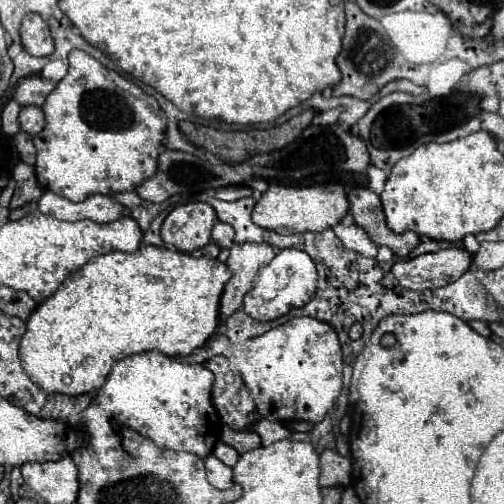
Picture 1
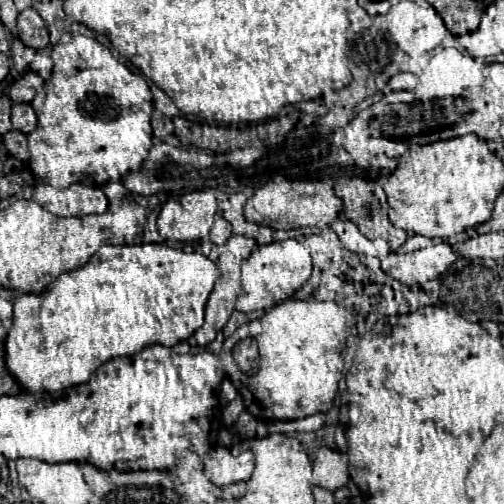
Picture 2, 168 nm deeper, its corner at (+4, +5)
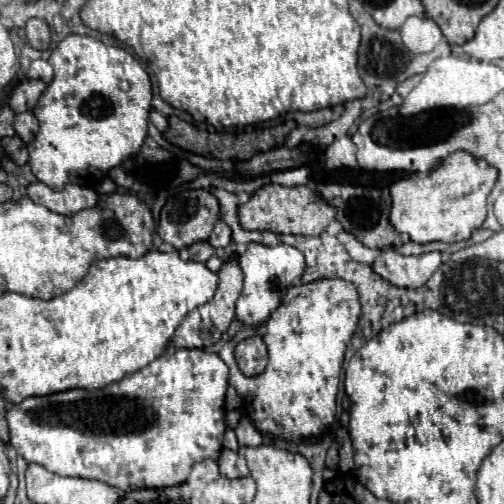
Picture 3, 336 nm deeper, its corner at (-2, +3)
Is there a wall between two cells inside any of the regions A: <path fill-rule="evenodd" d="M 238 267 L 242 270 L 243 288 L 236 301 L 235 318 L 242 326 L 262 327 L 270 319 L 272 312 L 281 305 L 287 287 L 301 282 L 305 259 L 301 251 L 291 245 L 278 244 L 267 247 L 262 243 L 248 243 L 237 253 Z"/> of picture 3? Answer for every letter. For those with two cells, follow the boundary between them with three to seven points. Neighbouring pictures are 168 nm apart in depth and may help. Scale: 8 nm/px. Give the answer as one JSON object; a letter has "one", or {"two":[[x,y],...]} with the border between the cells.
{"A":"one"}

